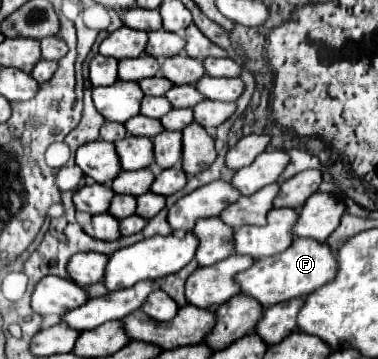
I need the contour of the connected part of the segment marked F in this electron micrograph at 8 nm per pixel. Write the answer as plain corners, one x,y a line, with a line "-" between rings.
294,239
292,245
272,257
258,259
254,265
234,277
234,281
240,285
240,291
248,297
254,297
262,307
270,307
294,297
306,297
314,289
320,289
328,281
334,279
336,273
336,259
330,253
330,247
326,243
318,241
306,241
306,239

